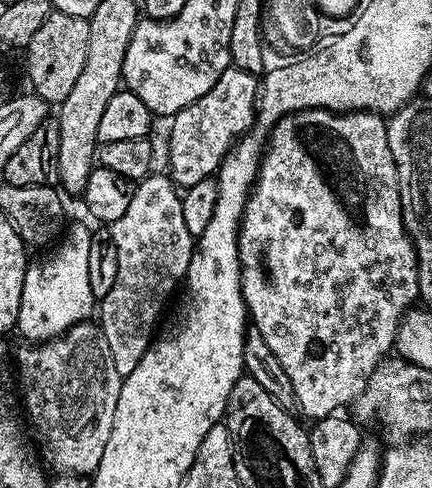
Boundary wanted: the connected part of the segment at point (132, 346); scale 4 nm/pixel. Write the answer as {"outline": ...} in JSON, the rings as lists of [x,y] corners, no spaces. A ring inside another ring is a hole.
{"outline":[[[152,173],[139,182],[133,191],[128,211],[109,226],[112,239],[116,239],[116,283],[112,291],[101,298],[100,324],[108,348],[112,350],[112,363],[121,377],[127,377],[140,363],[155,340],[153,325],[157,323],[166,300],[186,279],[186,272],[196,248],[196,237],[184,223],[184,207],[177,186],[167,174]]]}

